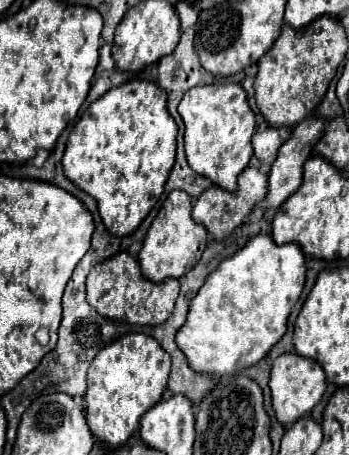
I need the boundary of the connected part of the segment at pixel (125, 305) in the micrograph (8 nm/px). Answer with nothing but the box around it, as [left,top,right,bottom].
[87,252,179,326]

